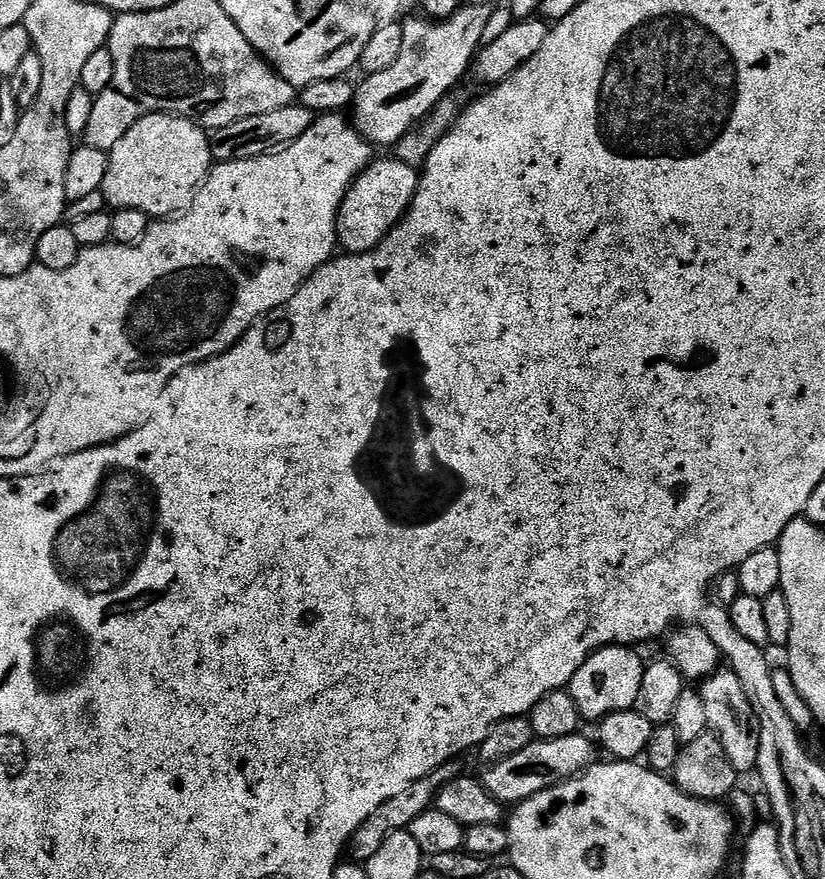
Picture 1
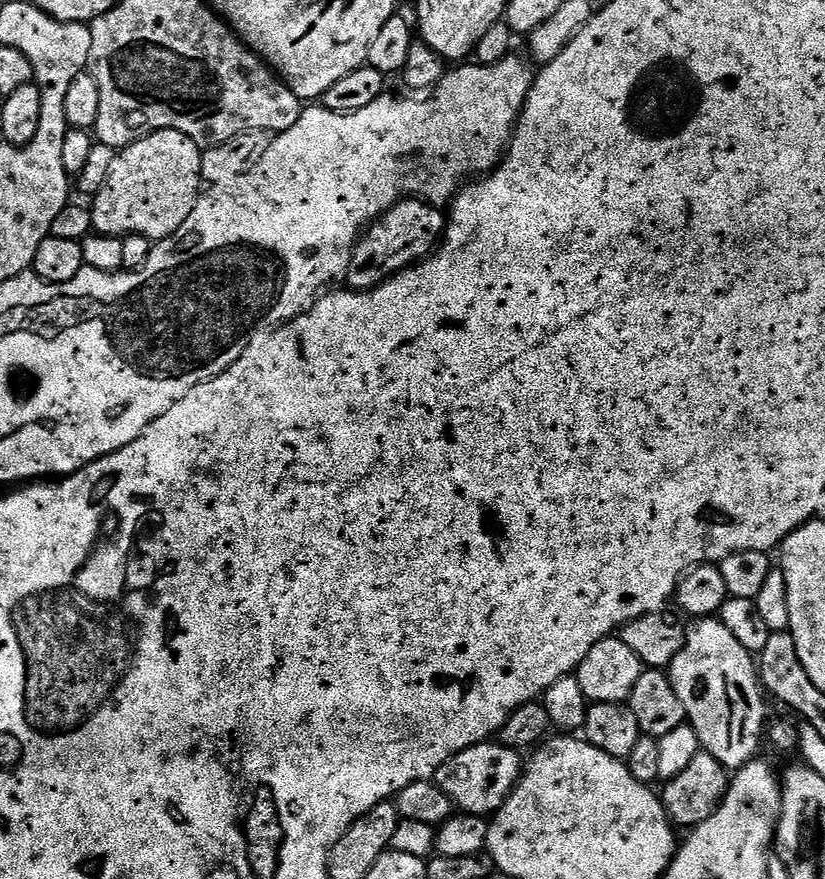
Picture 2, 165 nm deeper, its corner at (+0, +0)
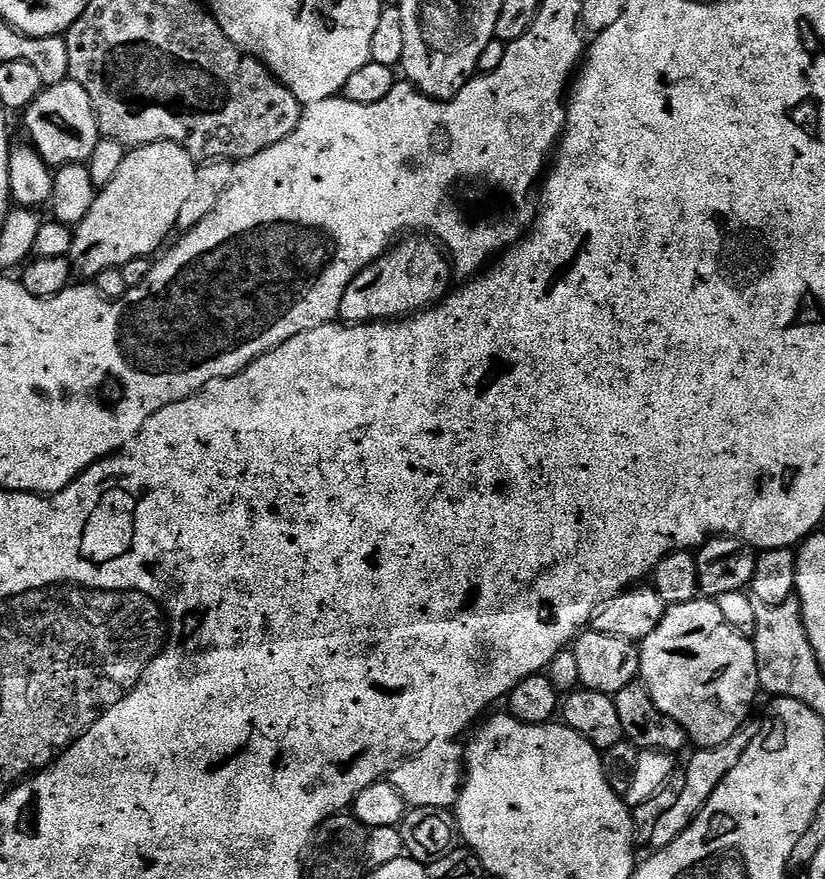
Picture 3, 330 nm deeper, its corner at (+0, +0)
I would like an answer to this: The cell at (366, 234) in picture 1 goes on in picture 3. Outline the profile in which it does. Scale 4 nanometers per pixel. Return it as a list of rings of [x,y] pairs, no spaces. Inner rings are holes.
[[[408,234],[350,282],[338,316],[345,324],[379,324],[411,316],[439,304],[448,295],[451,280],[454,269],[445,249],[427,234]]]

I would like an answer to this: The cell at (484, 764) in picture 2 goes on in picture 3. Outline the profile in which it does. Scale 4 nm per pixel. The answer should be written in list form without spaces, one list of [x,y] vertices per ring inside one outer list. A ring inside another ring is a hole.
[[[459,739],[435,740],[418,754],[409,756],[396,765],[390,773],[394,790],[403,798],[405,805],[412,808],[442,808],[452,810],[460,799],[466,775],[466,748]]]

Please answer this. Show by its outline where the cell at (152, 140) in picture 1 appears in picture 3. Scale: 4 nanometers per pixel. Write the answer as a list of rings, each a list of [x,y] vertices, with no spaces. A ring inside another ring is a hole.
[[[158,142],[133,147],[118,174],[97,191],[90,214],[75,225],[70,253],[73,269],[88,276],[84,278],[95,278],[111,268],[126,266],[126,262],[151,257],[151,252],[159,253],[165,247],[164,239],[176,228],[182,205],[194,191],[197,171],[197,161],[177,144]]]

